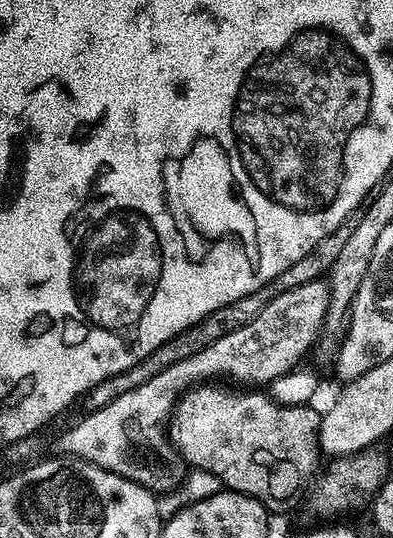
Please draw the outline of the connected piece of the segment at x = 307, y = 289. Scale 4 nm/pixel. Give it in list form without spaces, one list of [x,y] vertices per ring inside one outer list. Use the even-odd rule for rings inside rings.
[[[316,278],[311,284],[299,284],[299,288],[291,288],[291,292],[283,292],[283,296],[275,296],[255,320],[243,324],[243,328],[235,328],[235,332],[227,332],[223,340],[215,340],[203,352],[195,352],[188,360],[179,360],[179,364],[171,364],[159,376],[155,376],[147,384],[139,384],[139,388],[131,388],[131,392],[123,392],[119,400],[111,400],[107,408],[88,411],[78,426],[73,427],[61,440],[61,446],[66,455],[74,458],[82,458],[107,472],[115,472],[135,484],[145,486],[148,490],[161,492],[166,489],[165,481],[169,474],[165,471],[165,462],[153,443],[153,437],[157,434],[157,425],[164,423],[170,417],[177,399],[194,384],[202,383],[204,380],[215,380],[219,374],[226,374],[234,378],[234,383],[248,384],[253,388],[261,388],[270,384],[279,377],[283,377],[301,361],[300,358],[313,346],[313,341],[325,330],[325,317],[329,311],[329,285],[328,281]]]

